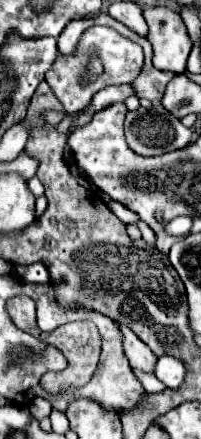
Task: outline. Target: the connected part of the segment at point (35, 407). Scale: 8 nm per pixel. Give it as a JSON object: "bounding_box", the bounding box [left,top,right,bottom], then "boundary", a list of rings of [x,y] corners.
{"bounding_box":[30,399,52,421],"boundary":[[[36,399],[36,401],[30,405],[30,413],[32,413],[32,417],[38,419],[38,421],[42,421],[44,417],[48,417],[50,411],[52,411],[52,407],[50,407],[50,403],[48,403],[46,399]]]}

